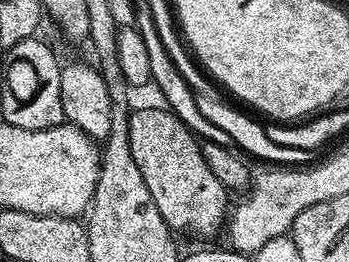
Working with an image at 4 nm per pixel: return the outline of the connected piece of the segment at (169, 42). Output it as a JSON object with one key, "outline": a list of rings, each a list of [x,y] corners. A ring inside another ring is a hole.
{"outline":[[[160,31],[160,41],[164,44],[165,52],[172,58],[172,63],[179,70],[181,77],[188,83],[192,89],[196,105],[199,106],[200,113],[203,114],[212,125],[219,126],[224,133],[232,137],[235,146],[247,156],[254,156],[264,161],[271,161],[271,164],[282,165],[282,151],[288,150],[288,147],[278,145],[270,141],[265,126],[252,121],[248,116],[236,111],[234,108],[226,105],[222,99],[219,86],[201,69],[201,66],[195,61],[191,52],[187,49],[181,34],[170,35],[170,31]]]}

